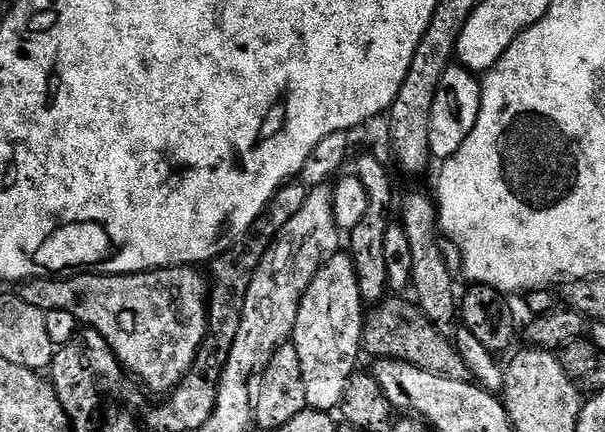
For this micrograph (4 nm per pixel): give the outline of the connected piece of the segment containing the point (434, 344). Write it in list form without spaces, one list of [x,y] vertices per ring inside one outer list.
[[[386,298],[376,305],[377,308],[368,313],[365,329],[363,348],[366,353],[373,355],[373,358],[383,360],[401,360],[411,366],[419,366],[419,370],[427,370],[431,374],[439,374],[443,378],[458,379],[462,375],[463,365],[461,355],[458,349],[451,343],[450,337],[445,337],[438,325],[432,324],[431,321],[421,311],[416,303],[401,300],[405,298]]]

